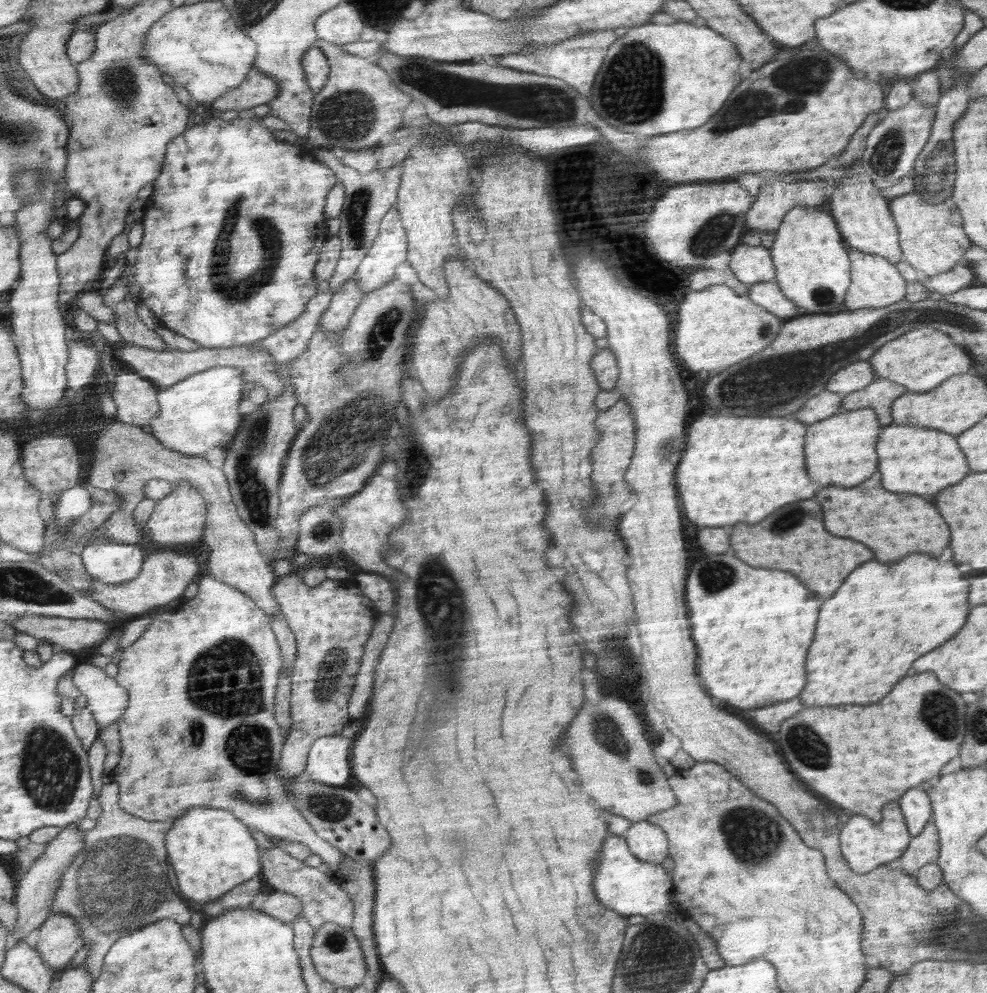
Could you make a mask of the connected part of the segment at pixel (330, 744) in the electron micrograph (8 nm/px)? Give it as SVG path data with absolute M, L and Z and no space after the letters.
M324 735L311 746L304 770L312 781L322 785L344 787L350 780L350 746L352 740L342 735Z

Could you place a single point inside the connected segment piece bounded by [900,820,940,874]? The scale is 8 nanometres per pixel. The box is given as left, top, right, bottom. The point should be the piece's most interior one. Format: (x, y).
(924, 849)

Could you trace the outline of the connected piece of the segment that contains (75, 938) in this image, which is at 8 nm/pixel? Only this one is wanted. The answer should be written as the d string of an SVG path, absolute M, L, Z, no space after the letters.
M66 914L52 915L40 930L38 950L52 968L66 969L87 944L79 920Z

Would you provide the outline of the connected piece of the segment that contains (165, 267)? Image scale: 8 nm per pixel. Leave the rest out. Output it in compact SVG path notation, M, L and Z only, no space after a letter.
M236 117L229 121L219 118L205 123L199 120L198 124L168 144L159 178L144 197L145 216L140 221L143 237L138 246L138 260L133 275L133 281L142 287L140 304L154 314L154 319L159 324L197 342L201 347L230 348L263 341L264 338L271 337L276 330L296 321L296 318L304 313L307 303L316 296L314 269L316 262L320 260L324 242L330 237L324 224L325 200L330 189L338 181L338 176L326 163L320 162L319 159L314 160L310 152L302 154L300 149L302 147L296 148L296 145L274 139L272 130L265 127L262 119L258 117L250 119Z

